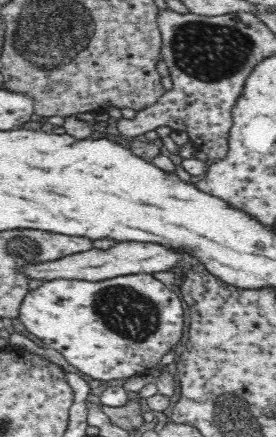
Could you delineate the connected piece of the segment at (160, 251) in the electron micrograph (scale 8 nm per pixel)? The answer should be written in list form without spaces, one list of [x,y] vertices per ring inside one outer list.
[[[120,242],[108,250],[88,250],[80,254],[56,259],[52,262],[32,263],[25,268],[25,274],[30,278],[38,280],[56,280],[56,278],[71,278],[72,280],[90,280],[98,281],[106,278],[116,278],[126,276],[126,274],[136,273],[155,273],[172,270],[181,258],[184,258],[184,252],[168,250],[170,247],[152,244],[152,242]]]

